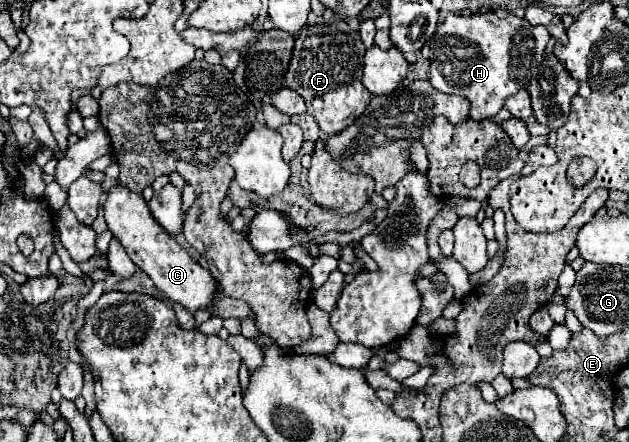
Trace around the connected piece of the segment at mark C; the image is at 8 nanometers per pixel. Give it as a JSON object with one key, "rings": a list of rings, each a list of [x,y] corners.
{"rings":[[[118,182],[106,192],[102,208],[108,230],[122,242],[130,260],[150,276],[150,280],[164,296],[186,306],[190,312],[196,312],[198,308],[204,306],[210,308],[216,290],[214,276],[206,268],[202,268],[196,260],[192,260],[188,252],[170,234],[166,234],[162,226],[158,226],[156,218],[148,212],[150,208],[142,194],[134,194],[132,190],[126,190],[126,186],[120,186]]]}

